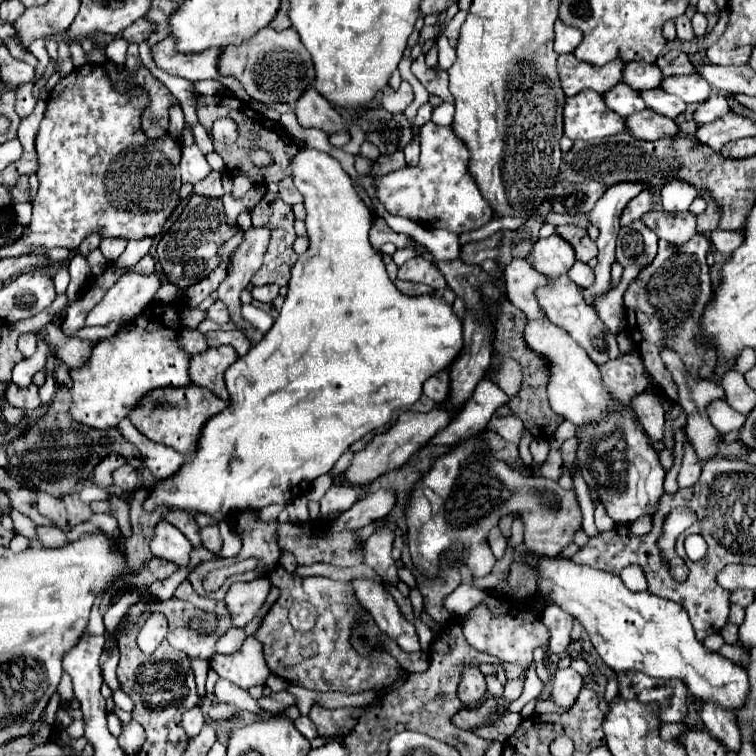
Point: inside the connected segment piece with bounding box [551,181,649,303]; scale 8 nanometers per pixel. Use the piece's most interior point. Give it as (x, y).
(605, 215)

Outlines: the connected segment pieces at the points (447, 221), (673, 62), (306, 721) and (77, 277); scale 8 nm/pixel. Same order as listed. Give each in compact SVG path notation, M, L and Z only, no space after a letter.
M425 123L421 133L421 159L413 167L403 167L375 177L375 199L391 215L403 215L421 225L433 225L451 233L465 233L491 221L491 211L467 171L469 151L453 135L451 127Z
M669 51L665 55L661 55L655 65L661 69L661 73L665 77L669 75L691 75L693 73L693 65L689 61L689 57L683 51Z
M305 715L297 717L295 719L295 725L301 731L301 735L305 735L309 741L313 741L317 737L317 729L315 729L315 725L313 725L313 721L309 717L305 717Z
M79 251L69 259L69 273L71 273L71 283L67 287L67 297L71 303L71 299L75 299L79 295L79 291L87 285L89 273L91 273L87 259Z

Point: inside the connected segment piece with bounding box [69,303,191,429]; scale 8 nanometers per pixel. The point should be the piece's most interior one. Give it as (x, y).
(120, 369)

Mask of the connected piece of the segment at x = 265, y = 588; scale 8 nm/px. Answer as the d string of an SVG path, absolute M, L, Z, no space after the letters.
M267 577L249 583L233 583L225 595L225 605L233 617L233 627L245 627L259 613L269 591L271 581Z

